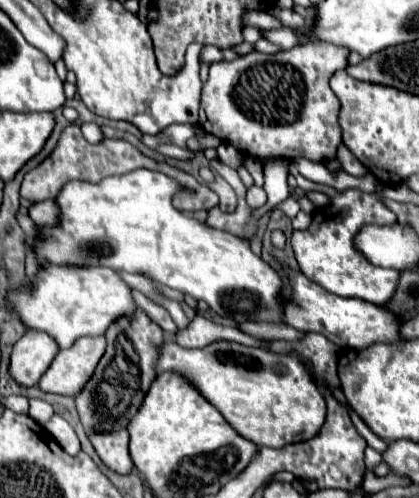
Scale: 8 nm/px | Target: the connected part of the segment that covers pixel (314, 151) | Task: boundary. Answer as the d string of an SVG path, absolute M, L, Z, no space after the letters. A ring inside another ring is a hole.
M303 43L289 51L275 55L249 53L235 61L219 61L209 67L209 79L202 86L199 125L209 135L231 143L235 149L249 157L305 157L309 161L331 161L337 157L337 149L343 143L339 127L339 99L329 89L329 77L337 69L347 67L349 51L333 47L331 43Z

